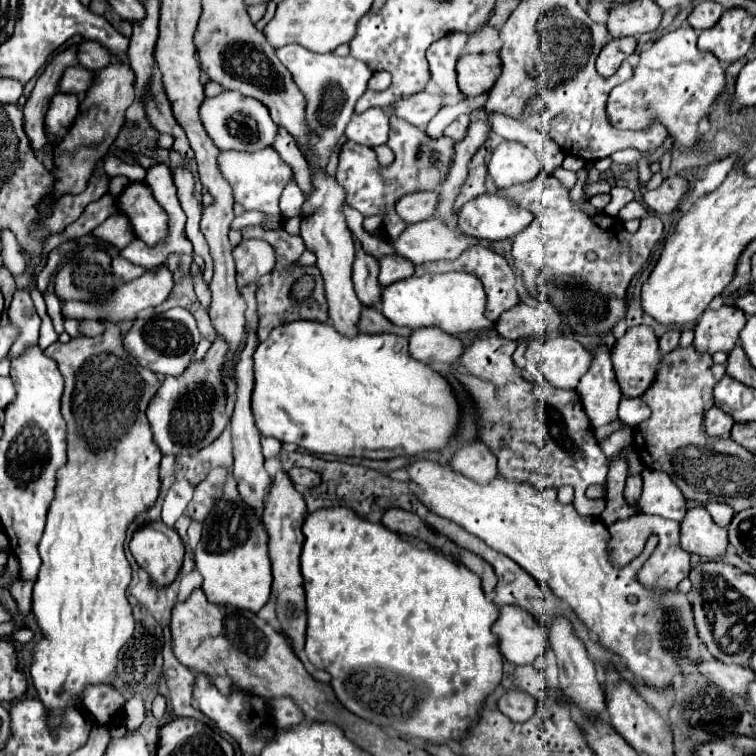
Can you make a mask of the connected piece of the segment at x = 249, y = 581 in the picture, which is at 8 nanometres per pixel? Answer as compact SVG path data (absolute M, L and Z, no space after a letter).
M216 499L208 519L204 521L202 539L196 547L196 567L204 577L204 593L210 603L232 605L258 613L272 589L272 569L268 557L268 537L252 509L240 501Z

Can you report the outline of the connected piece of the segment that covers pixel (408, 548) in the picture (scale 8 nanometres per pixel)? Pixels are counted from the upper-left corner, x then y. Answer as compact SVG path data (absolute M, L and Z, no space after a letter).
M346 507L320 509L308 513L302 525L302 533L304 533L304 547L300 555L300 569L304 577L306 609L308 609L306 655L316 669L324 669L332 675L330 683L338 701L354 715L366 721L378 721L376 725L396 733L398 737L408 735L434 745L442 745L446 741L452 739L456 741L464 737L470 725L478 719L484 699L498 687L502 679L502 655L498 651L498 639L490 631L492 623L498 619L498 607L494 603L488 603L488 599L484 597L484 591L480 587L480 577L472 575L470 569L466 569L460 563L454 563L454 559L442 555L440 551L422 545L418 539L406 539L404 535L396 535L394 531L388 531L382 523L370 523L362 519L356 511L350 511Z

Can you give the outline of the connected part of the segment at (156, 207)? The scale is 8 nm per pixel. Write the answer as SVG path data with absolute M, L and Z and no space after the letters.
M130 183L118 197L118 209L130 219L138 239L156 245L166 239L168 215L144 183Z

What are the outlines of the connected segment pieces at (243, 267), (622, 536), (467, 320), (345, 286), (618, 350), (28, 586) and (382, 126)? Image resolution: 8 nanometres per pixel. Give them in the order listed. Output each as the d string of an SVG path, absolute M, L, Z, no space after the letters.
M244 239L238 247L234 247L234 261L236 261L236 279L238 285L258 283L258 279L270 273L276 265L276 253L270 243L262 239Z
M634 515L626 521L616 521L614 525L608 527L610 529L610 543L608 543L608 551L612 553L612 563L616 567L624 567L626 563L632 561L632 557L636 557L634 551L628 553L628 547L634 547L634 537L646 541L648 535L658 535L660 543L656 547L656 551L652 553L650 561L644 563L644 567L640 569L640 581L646 585L646 587L652 587L652 589L674 589L684 577L688 577L690 573L690 553L686 553L682 547L680 547L680 523L676 521L670 521L670 519L664 519L664 517L658 517L658 515Z
M444 273L444 275L422 275L396 281L382 291L380 309L396 325L406 325L412 329L420 327L440 327L446 333L464 333L494 327L494 323L484 317L486 293L482 283L468 273Z
M312 169L312 183L314 183L314 191L310 193L310 197L302 207L300 237L304 239L306 247L312 249L318 257L316 265L326 283L326 301L328 301L328 315L332 327L346 337L354 337L356 333L360 333L358 321L360 321L362 303L358 301L352 283L352 263L356 249L354 249L352 233L342 215L342 205L346 203L346 195L344 189L334 181L334 177L328 177L328 173Z
M636 325L630 327L624 337L620 337L612 349L612 363L616 371L616 379L622 387L624 397L640 397L656 379L658 365L662 361L662 353L658 347L658 337L654 335L652 327L648 325Z
M16 577L16 581L14 581L12 587L10 587L10 593L12 593L12 597L16 599L18 609L20 609L20 613L22 613L22 617L16 619L18 623L24 623L24 619L26 619L30 607L32 607L32 587L34 587L34 581L24 581L24 579L20 579L20 577Z
M372 107L366 109L364 113L356 115L348 127L346 127L346 137L354 143L366 145L366 147L376 147L388 141L388 117L382 109Z

